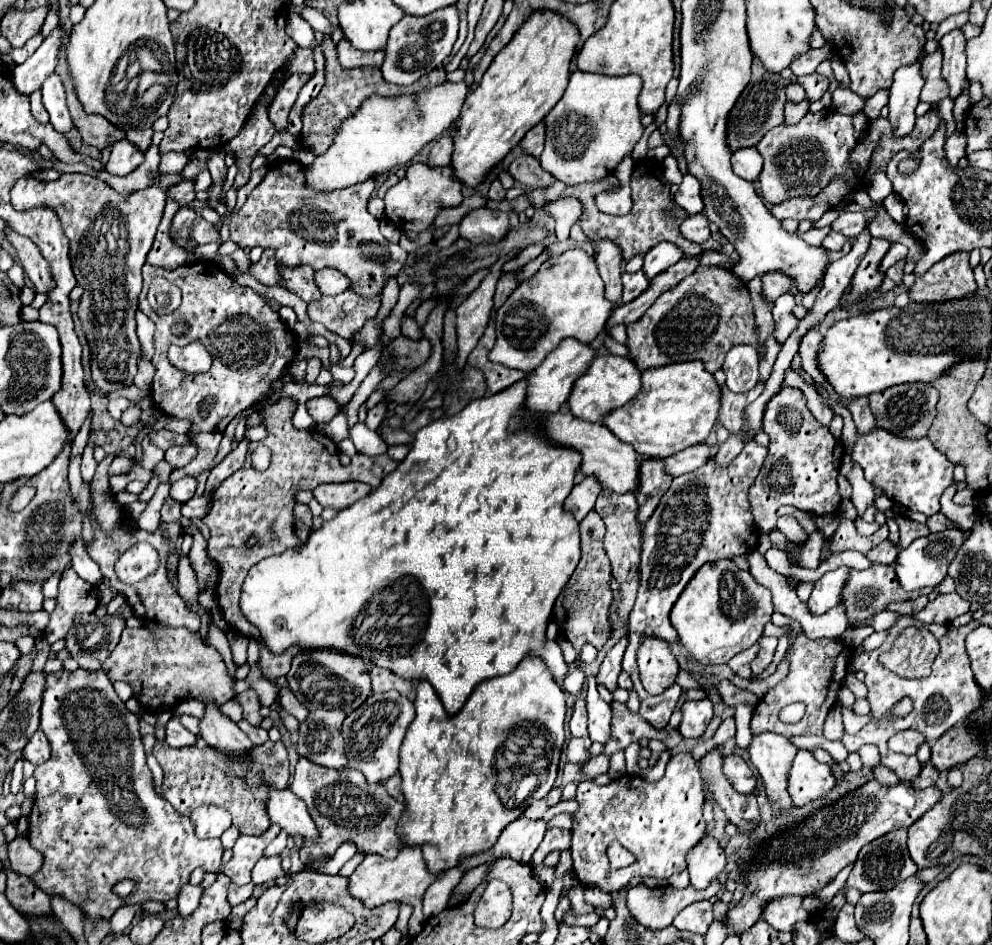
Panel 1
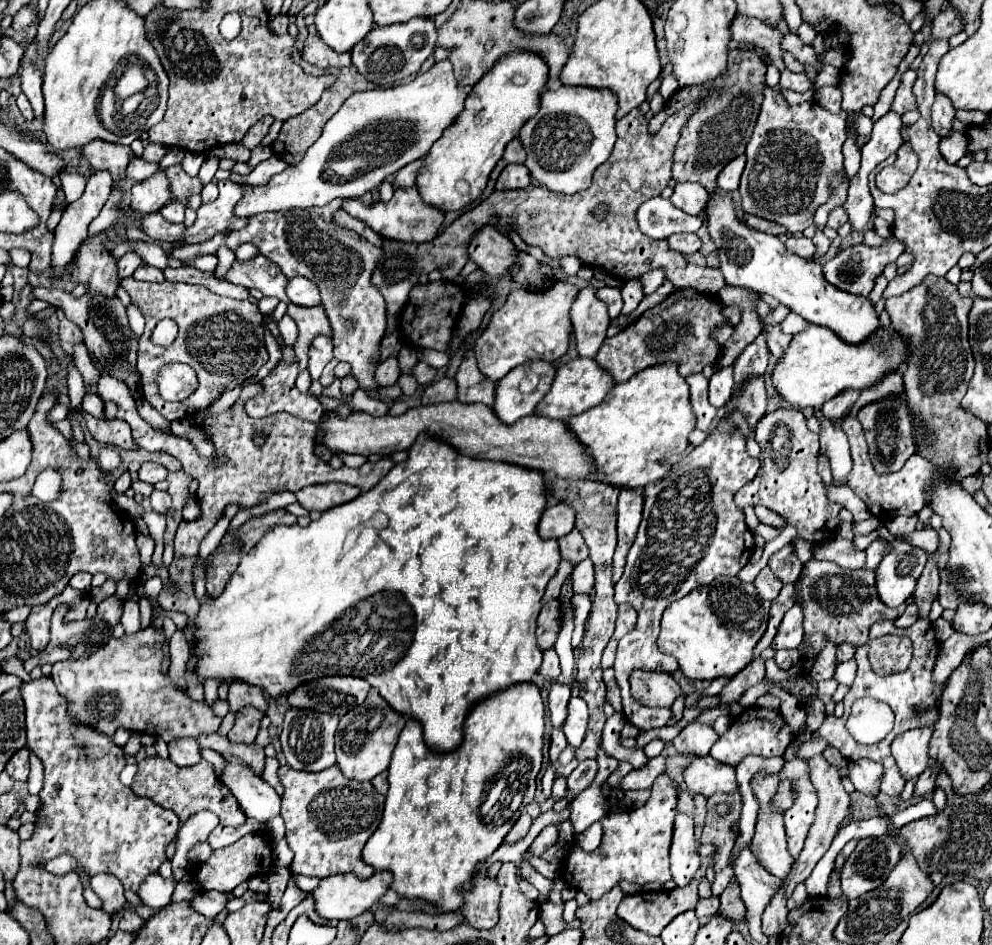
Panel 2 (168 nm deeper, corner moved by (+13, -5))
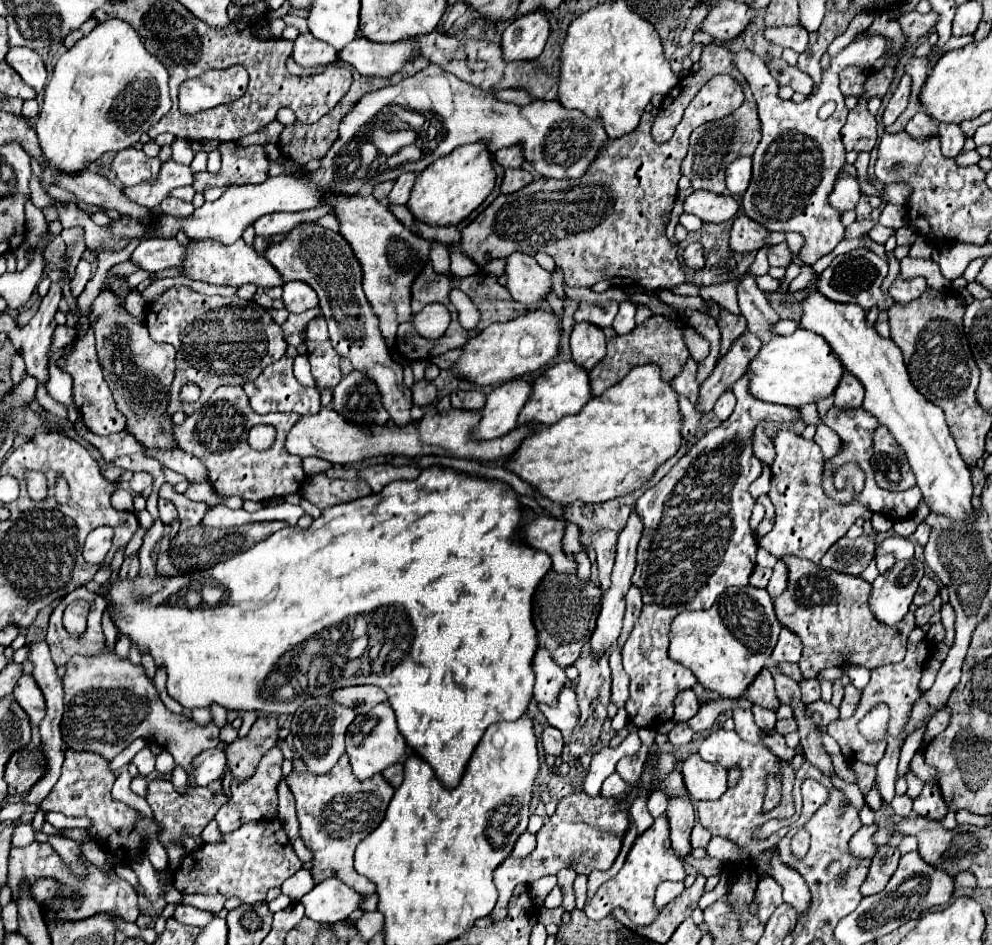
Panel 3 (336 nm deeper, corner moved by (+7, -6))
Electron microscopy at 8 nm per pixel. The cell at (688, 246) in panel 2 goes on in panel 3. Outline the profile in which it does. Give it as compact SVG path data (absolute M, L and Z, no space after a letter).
M689 243L683 251L683 261L687 267L693 269L703 269L705 267L705 255L703 255L703 247L699 243Z

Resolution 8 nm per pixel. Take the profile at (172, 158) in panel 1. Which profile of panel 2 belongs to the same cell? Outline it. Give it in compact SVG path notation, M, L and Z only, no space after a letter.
M149 142L149 144L145 146L145 152L143 152L141 158L147 160L147 162L159 162L159 160L163 158L163 154L165 154L165 148L163 148L163 146Z

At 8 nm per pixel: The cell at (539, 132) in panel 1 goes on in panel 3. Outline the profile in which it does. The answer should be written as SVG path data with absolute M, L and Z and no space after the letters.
M507 147L507 149L501 149L495 153L495 161L501 165L501 167L511 167L511 169L517 169L523 165L525 157L523 157L523 151L521 147Z

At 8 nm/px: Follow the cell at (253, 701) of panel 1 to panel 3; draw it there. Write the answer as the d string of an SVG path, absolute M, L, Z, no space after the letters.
M263 715L259 717L247 737L237 737L227 747L227 765L237 779L247 779L253 775L261 757L277 743L277 717Z

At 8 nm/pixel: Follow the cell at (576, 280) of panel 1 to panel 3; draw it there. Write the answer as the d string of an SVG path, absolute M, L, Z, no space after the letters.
M551 309L527 311L513 321L493 323L483 329L477 337L469 339L455 367L461 377L475 381L481 387L499 385L525 373L533 373L537 369L547 367L559 355L561 333L561 319Z

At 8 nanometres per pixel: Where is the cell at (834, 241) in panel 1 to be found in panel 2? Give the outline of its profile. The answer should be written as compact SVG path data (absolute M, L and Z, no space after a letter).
M789 236L787 242L785 242L785 246L787 246L787 250L791 254L795 254L799 258L811 258L815 254L815 244L809 238L805 238L805 236L801 236L801 238Z

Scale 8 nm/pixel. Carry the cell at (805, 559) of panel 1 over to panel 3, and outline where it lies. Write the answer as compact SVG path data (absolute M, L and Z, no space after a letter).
M779 559L777 561L777 565L773 567L773 575L771 575L771 581L769 581L769 585L767 585L767 591L769 591L769 595L773 597L773 599L777 599L777 595L781 595L783 591L785 591L785 587L787 587L787 565Z

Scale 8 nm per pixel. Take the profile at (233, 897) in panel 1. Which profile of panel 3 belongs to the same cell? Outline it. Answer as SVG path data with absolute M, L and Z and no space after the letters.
M177 905L173 917L179 919L181 923L203 927L211 917L215 917L215 913L211 913L211 911L201 911L201 909L195 909L195 907L189 907L189 905Z

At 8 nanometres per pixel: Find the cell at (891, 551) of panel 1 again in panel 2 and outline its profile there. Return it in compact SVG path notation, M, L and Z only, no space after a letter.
M833 536L831 542L823 542L823 546L815 546L813 558L835 562L841 568L851 570L859 570L865 566L865 552L859 550L853 540L845 540L841 536Z

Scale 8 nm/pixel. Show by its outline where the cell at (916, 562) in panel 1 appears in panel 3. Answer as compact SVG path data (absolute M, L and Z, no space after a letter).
M915 557L897 561L891 569L881 573L873 581L873 591L869 595L869 605L875 619L885 625L899 623L909 611L923 575L925 563Z

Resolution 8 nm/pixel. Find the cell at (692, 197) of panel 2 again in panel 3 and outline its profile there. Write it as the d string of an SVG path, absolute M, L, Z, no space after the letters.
M693 191L685 199L685 213L697 215L701 221L723 223L731 219L739 209L739 203L731 195L717 195L709 191Z

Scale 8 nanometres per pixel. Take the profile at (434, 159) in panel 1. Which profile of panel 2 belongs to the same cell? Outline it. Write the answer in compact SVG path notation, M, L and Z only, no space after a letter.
M415 160L415 162L411 162L409 166L401 168L401 170L393 176L393 186L395 186L395 188L409 188L409 186L413 186L413 184L415 184L415 178L417 178L417 172L419 172L421 166L423 166L423 162L421 162L421 160Z

